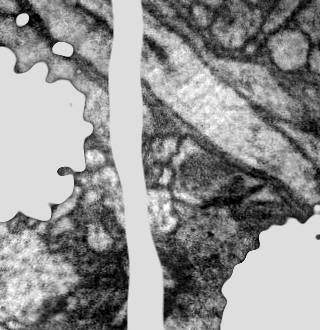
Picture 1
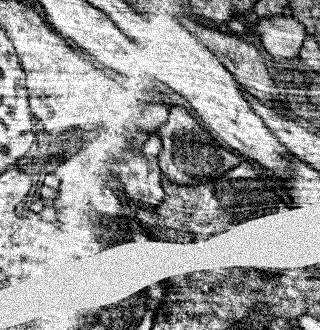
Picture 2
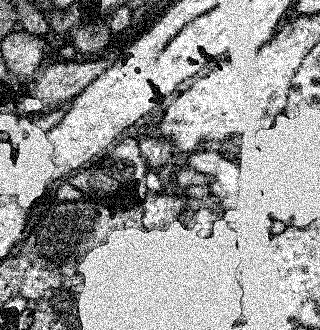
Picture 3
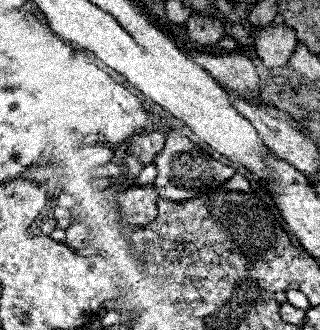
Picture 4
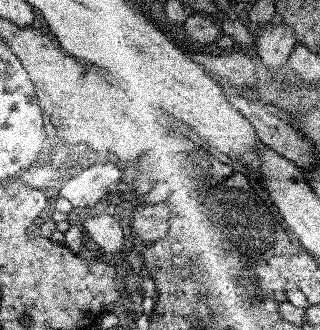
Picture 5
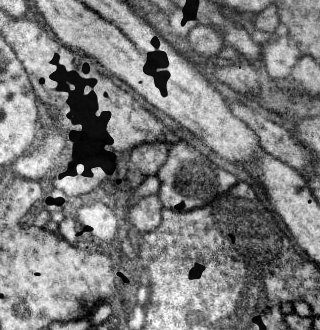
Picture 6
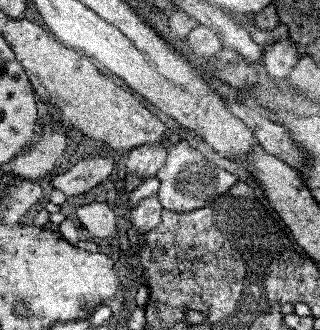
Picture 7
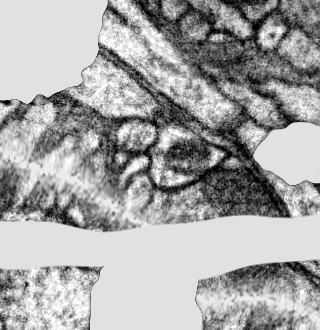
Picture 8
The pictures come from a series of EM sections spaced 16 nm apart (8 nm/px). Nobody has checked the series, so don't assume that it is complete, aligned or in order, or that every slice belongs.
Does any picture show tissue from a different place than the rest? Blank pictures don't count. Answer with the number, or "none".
none

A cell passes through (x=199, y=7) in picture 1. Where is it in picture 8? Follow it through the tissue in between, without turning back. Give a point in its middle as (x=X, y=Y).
(x=173, y=8)

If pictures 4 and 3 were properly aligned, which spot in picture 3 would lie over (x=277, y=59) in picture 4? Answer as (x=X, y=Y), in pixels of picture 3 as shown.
(x=19, y=68)

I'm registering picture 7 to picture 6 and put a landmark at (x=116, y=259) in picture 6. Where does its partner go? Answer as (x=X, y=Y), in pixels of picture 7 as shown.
(x=116, y=259)

